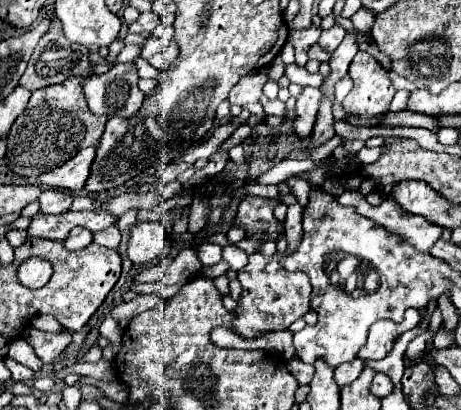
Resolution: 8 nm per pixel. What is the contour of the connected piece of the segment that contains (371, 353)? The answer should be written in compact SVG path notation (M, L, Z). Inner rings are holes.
M409 308L405 312L403 322L389 322L389 320L375 322L369 328L369 338L367 338L367 344L359 352L359 358L361 360L369 360L369 358L371 360L381 360L381 358L385 358L393 350L395 340L403 332L415 328L417 322L419 322L419 312L415 308Z

